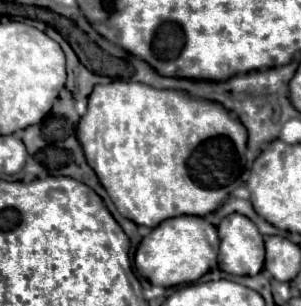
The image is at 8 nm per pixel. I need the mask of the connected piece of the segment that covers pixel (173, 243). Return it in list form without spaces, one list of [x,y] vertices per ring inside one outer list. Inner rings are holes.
[[[175,217],[163,221],[139,243],[135,251],[137,271],[153,285],[161,287],[175,287],[181,283],[197,281],[211,269],[215,261],[215,249],[209,245],[205,229],[207,221],[203,217]]]

